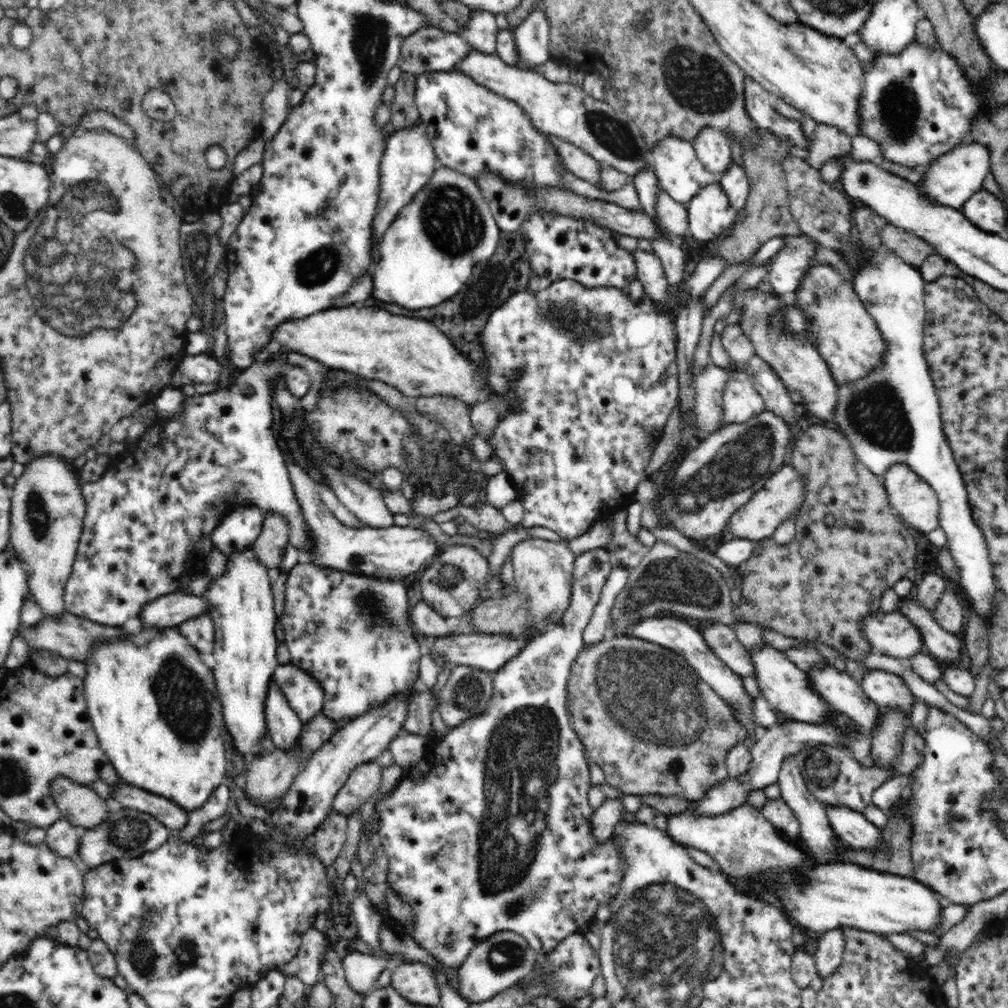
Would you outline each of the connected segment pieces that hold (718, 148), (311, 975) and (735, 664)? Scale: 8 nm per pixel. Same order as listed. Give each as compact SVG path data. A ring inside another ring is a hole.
M704 126L692 144L699 161L712 174L721 177L733 162L729 136L720 129Z
M310 928L308 932L304 932L296 958L288 964L270 968L270 971L266 970L264 977L273 972L278 972L284 973L286 976L296 976L305 985L315 985L321 980L322 958L327 948L326 936L316 928Z
M702 622L700 632L710 650L736 674L754 677L754 665L748 649L738 640L730 625Z

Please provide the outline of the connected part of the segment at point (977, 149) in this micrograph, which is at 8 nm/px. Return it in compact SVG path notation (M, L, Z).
M976 141L965 142L934 159L922 172L922 182L917 187L936 204L959 209L976 191L983 190L982 182L991 172L990 153L987 146Z

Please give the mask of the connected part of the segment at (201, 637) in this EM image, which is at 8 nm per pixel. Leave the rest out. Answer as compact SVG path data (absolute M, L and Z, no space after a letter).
M200 614L196 618L188 618L179 624L178 631L186 637L188 644L196 647L199 652L214 652L214 623L209 614Z

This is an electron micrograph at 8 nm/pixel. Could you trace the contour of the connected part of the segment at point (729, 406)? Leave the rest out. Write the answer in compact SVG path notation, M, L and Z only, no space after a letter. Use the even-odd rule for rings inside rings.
M730 370L723 390L723 413L721 426L742 424L756 418L760 412L767 410L764 399L754 388L749 374L744 370Z

